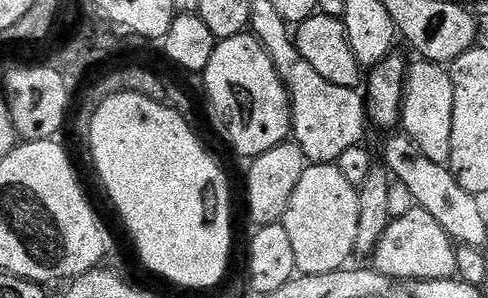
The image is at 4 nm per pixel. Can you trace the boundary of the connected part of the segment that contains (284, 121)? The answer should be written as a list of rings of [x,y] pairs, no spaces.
[[[242,34],[220,41],[203,79],[213,124],[239,155],[252,158],[290,139],[293,115],[289,113],[289,91],[256,36]]]

